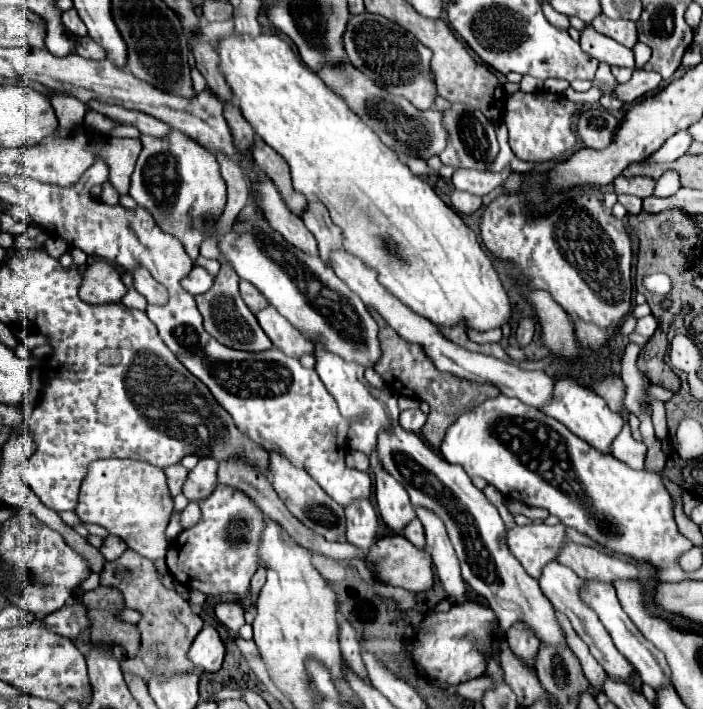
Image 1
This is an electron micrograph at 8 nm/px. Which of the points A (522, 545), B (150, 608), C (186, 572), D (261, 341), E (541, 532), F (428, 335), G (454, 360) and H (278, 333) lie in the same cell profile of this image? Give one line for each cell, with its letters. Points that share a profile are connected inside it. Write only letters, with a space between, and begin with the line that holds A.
A E
B
C
D
F G
H

